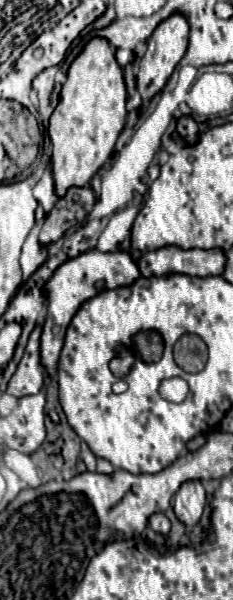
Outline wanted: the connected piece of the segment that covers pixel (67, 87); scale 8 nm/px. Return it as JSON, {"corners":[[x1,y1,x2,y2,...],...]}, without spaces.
{"corners":[[94,38,70,64,60,92,60,102,50,116,48,134,52,140,52,174,58,198,62,198,72,186,88,186,96,172,112,158,124,120,126,86,122,68,116,62,114,48,104,38]]}

